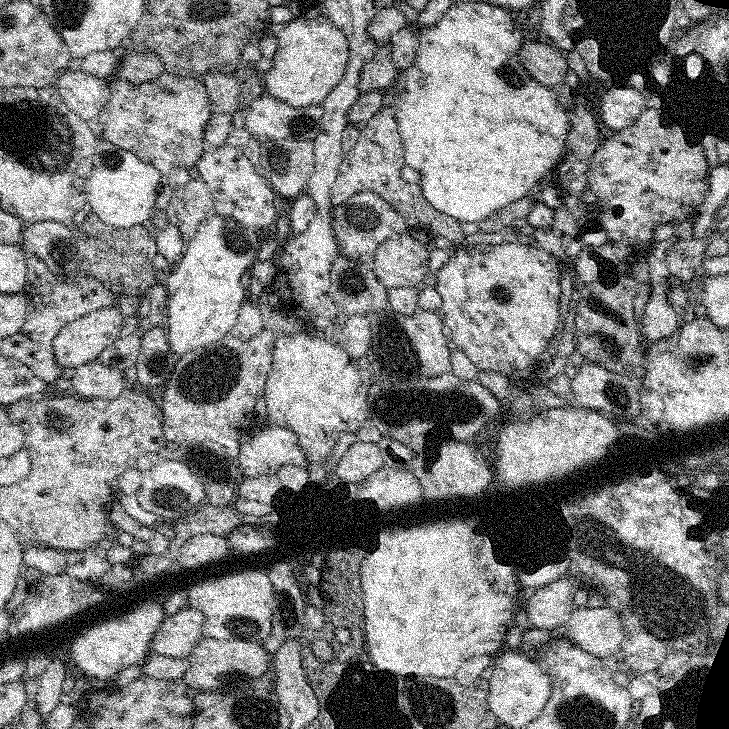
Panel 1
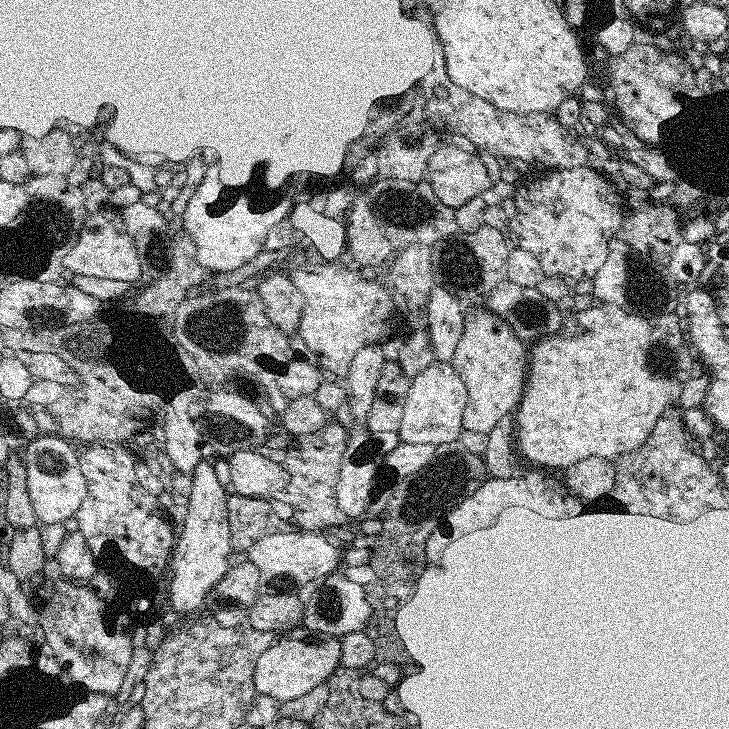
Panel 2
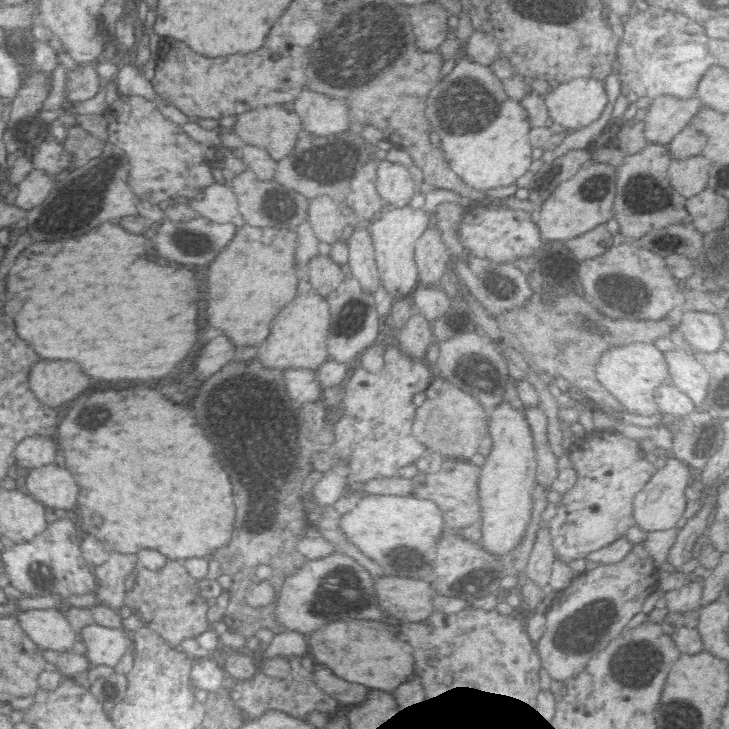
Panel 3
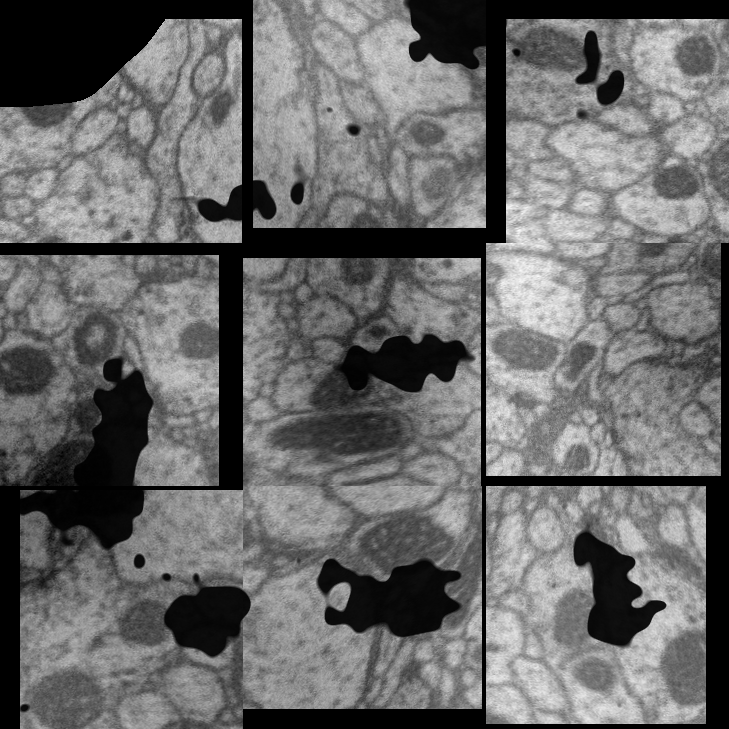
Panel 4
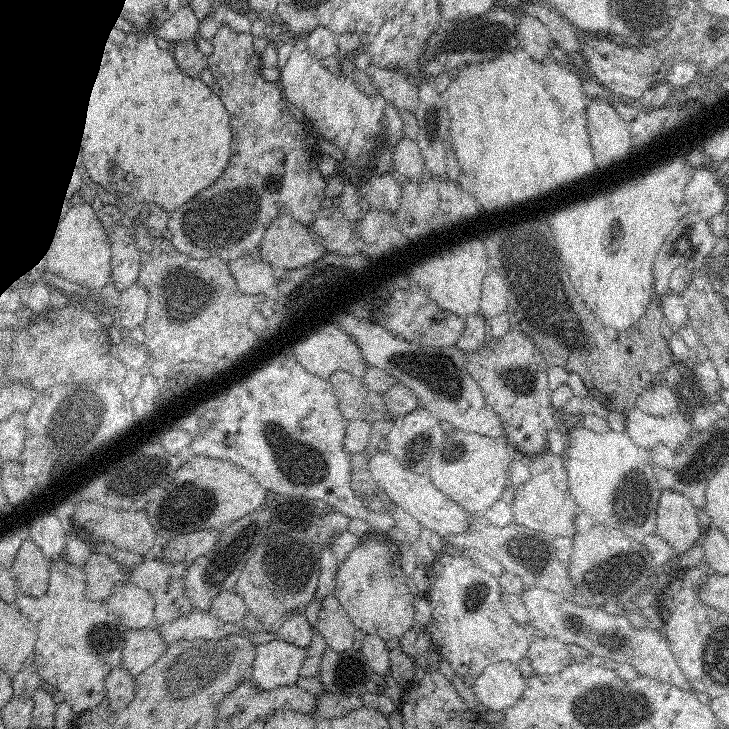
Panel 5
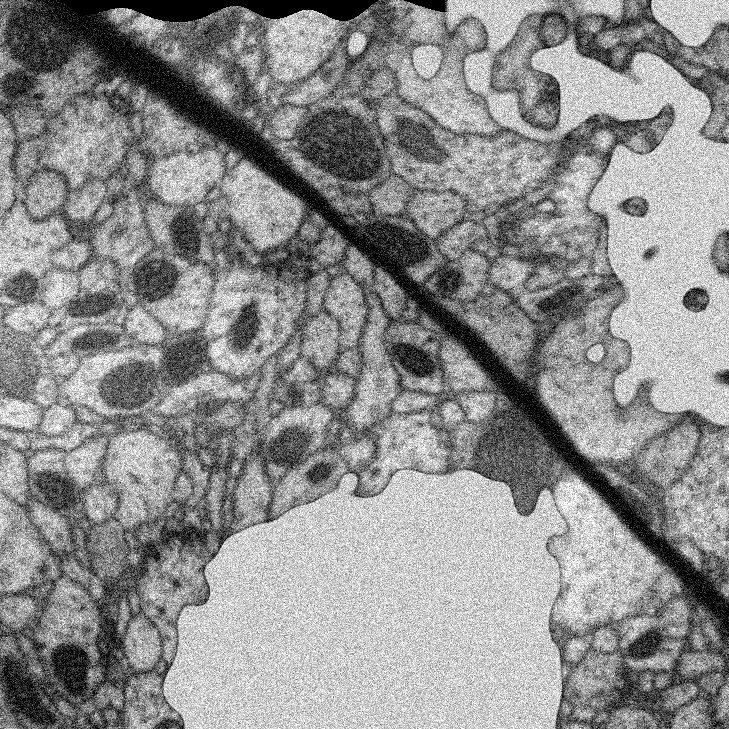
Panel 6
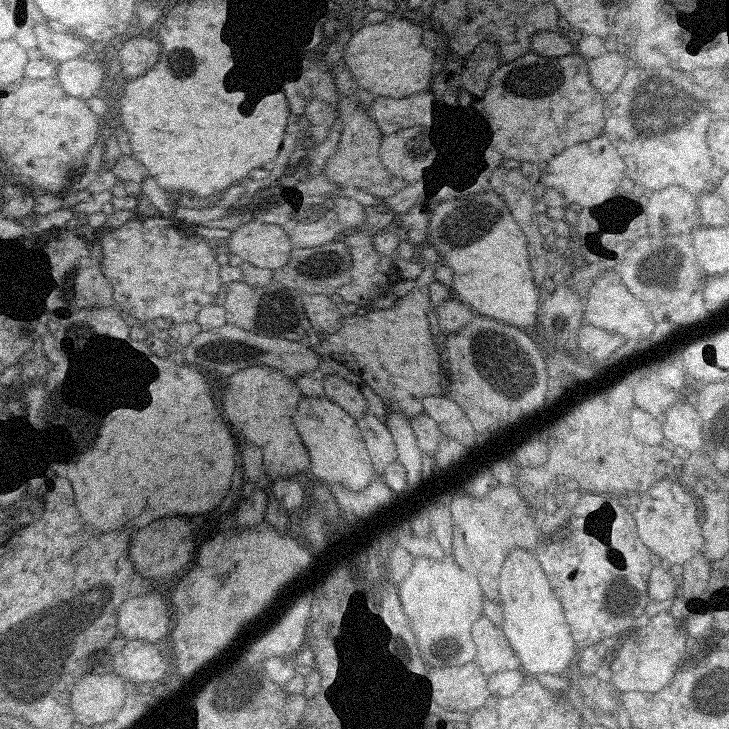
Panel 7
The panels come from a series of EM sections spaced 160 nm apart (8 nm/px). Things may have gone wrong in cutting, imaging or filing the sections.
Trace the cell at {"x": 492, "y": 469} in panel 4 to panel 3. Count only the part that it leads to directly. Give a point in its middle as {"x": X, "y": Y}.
{"x": 416, "y": 335}

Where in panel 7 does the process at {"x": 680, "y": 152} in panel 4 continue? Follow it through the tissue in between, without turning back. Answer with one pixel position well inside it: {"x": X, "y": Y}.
{"x": 606, "y": 73}

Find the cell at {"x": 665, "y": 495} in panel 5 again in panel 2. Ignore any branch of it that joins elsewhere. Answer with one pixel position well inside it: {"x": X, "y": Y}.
{"x": 279, "y": 612}

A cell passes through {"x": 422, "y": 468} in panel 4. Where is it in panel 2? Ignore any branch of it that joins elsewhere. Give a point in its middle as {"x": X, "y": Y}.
{"x": 417, "y": 353}

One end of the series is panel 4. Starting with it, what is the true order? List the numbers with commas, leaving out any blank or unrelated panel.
4, 1, 7, 2, 3, 6, 5

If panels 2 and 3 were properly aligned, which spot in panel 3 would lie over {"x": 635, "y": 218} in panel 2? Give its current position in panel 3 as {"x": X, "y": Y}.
{"x": 103, "y": 144}

